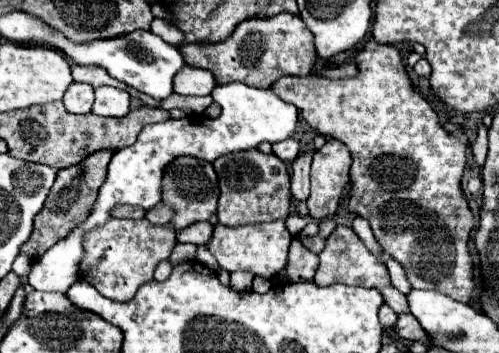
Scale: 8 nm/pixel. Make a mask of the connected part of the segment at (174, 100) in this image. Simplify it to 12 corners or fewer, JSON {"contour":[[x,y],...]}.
{"contour":[[172,93],[158,107],[204,113],[212,95],[183,96]]}

